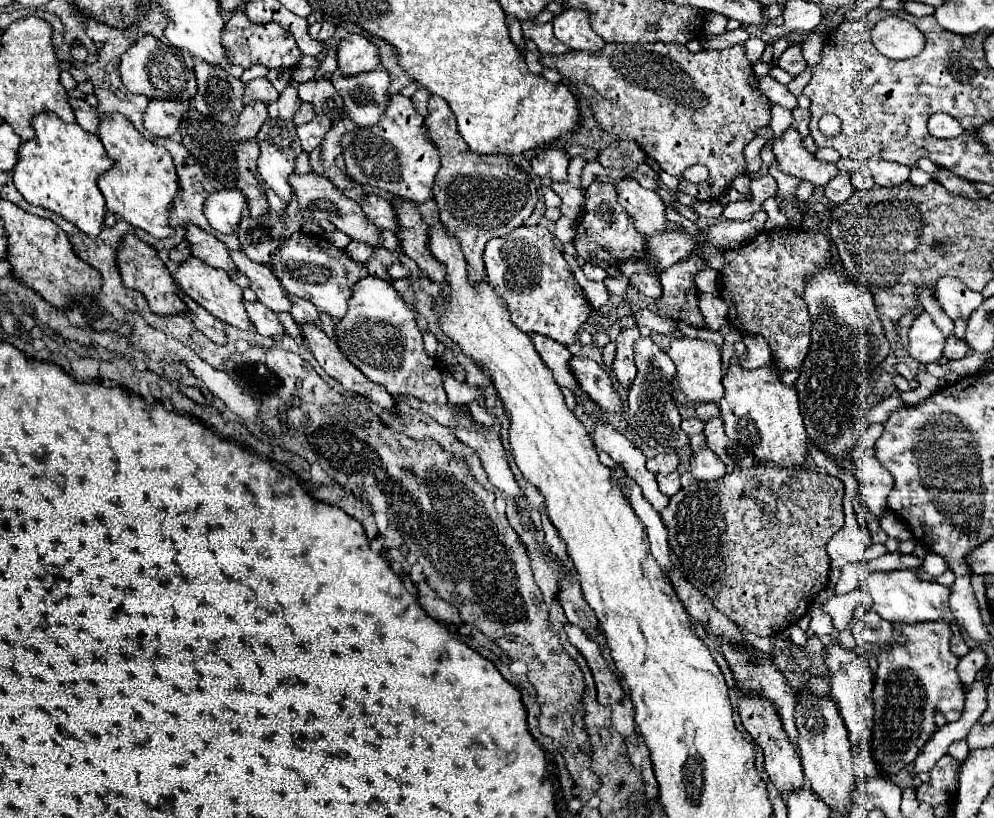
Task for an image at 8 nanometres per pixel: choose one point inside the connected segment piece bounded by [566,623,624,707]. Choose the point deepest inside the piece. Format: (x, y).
(610, 692)

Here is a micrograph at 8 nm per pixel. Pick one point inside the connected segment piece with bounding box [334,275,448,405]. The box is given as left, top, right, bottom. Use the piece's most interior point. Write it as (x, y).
(378, 334)

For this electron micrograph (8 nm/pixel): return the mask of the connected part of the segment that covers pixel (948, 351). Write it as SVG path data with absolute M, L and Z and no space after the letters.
M946 337L946 347L944 347L944 357L948 359L962 359L966 355L968 347L966 347L966 341L960 339L960 337Z

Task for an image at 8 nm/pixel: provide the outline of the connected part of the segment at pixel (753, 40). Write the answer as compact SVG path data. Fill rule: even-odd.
M750 37L744 45L746 45L746 55L748 55L748 59L750 59L752 63L760 61L760 55L762 55L762 51L764 51L764 47L766 47L766 41L760 39L760 37Z

